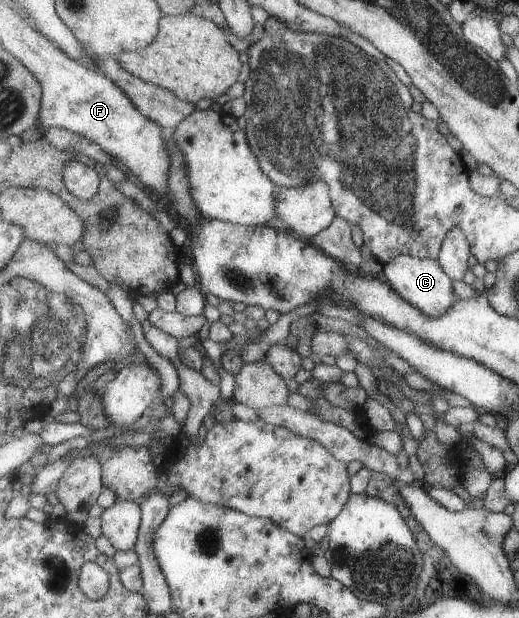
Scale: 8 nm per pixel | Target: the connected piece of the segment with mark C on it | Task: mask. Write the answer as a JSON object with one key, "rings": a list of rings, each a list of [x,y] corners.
{"rings":[[[400,255],[383,267],[383,273],[389,279],[391,287],[427,317],[435,319],[443,317],[460,300],[455,293],[455,282],[447,275],[438,260]]]}

